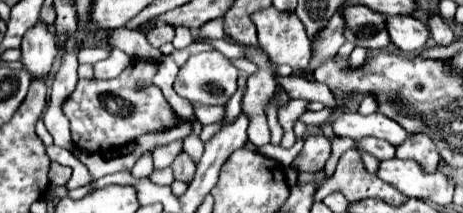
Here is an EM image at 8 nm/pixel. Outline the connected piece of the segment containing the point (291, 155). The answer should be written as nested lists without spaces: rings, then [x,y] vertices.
[[[298,139],[293,147],[285,149],[281,146],[273,146],[272,144],[264,145],[258,151],[263,155],[273,158],[278,163],[282,163],[283,167],[288,167],[291,165],[292,161],[302,150],[305,139]]]

